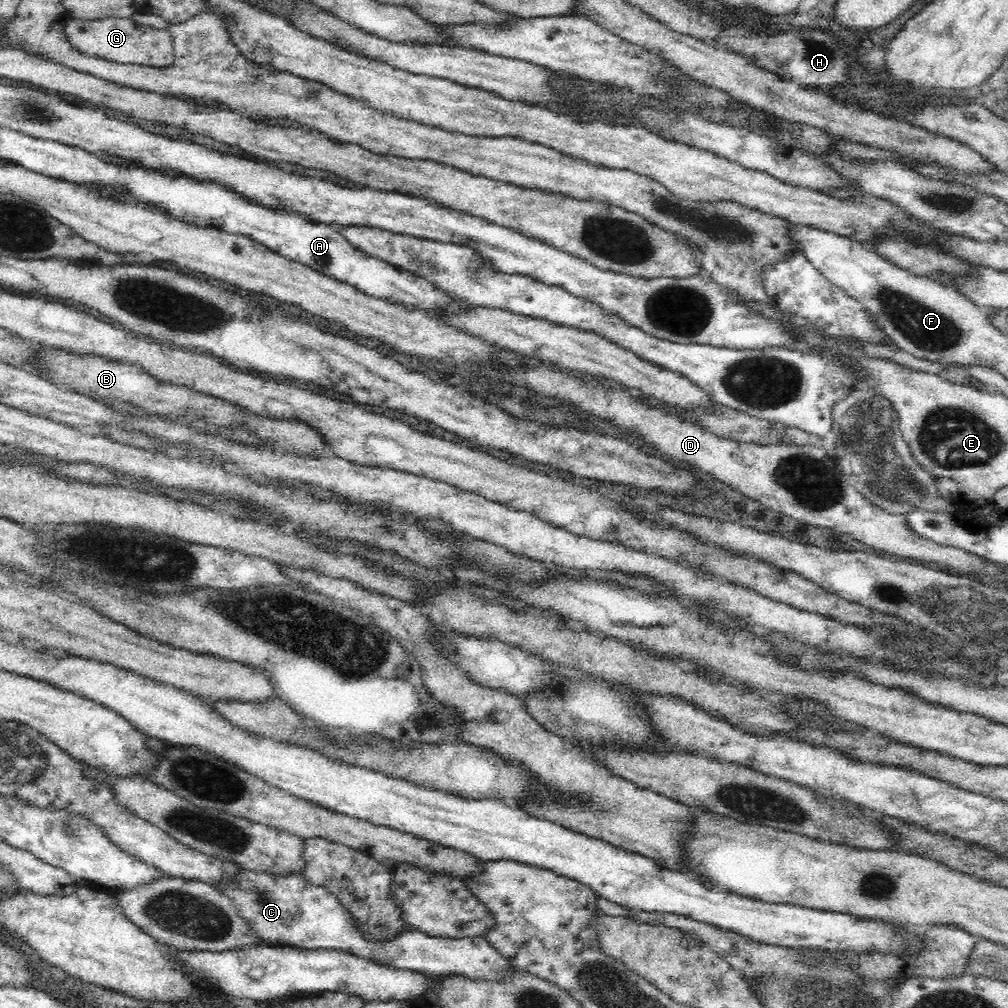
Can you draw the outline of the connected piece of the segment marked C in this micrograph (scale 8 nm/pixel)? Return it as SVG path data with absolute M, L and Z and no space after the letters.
M240 867L235 873L224 873L213 887L232 901L232 907L244 918L248 929L268 944L342 950L378 965L415 971L426 978L460 974L496 980L506 976L508 970L514 970L504 956L480 936L448 939L410 929L398 932L390 940L373 940L328 887L308 882L300 871L276 875L270 871Z

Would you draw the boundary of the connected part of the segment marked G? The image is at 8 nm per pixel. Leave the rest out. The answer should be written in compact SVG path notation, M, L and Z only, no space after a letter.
M108 17L98 20L69 18L64 25L68 42L76 50L121 63L149 67L168 66L174 58L174 39L168 29L157 29L129 18Z

